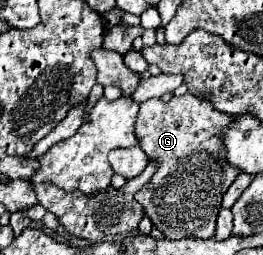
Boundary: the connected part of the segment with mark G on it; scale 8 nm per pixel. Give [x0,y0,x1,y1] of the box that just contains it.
[134,93,240,239]

